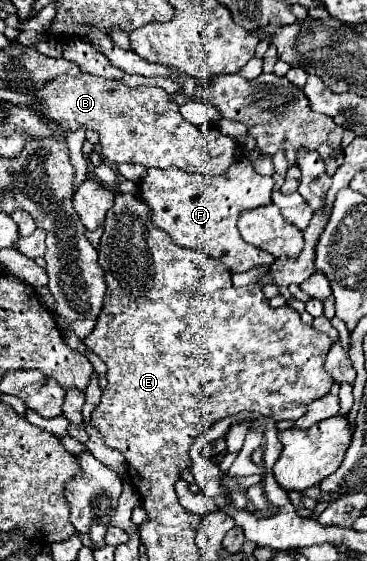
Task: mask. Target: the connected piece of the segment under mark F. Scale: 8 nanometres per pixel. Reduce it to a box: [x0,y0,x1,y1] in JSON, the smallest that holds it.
[137,158,275,272]

